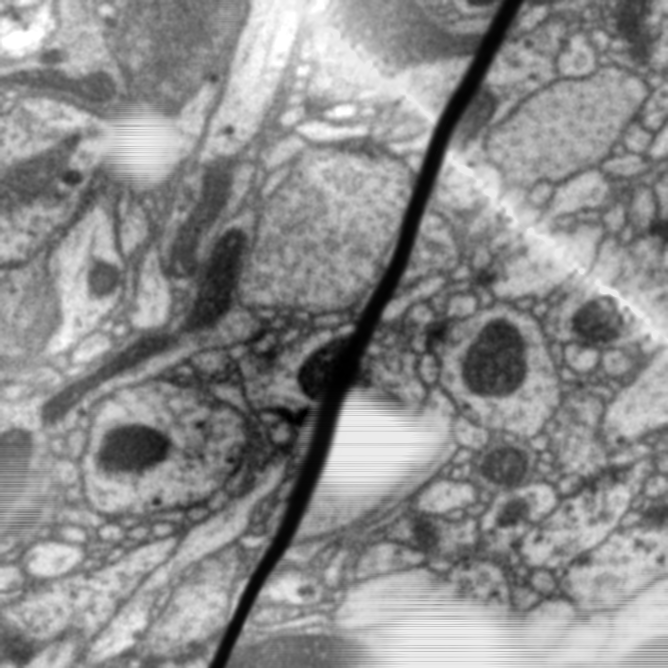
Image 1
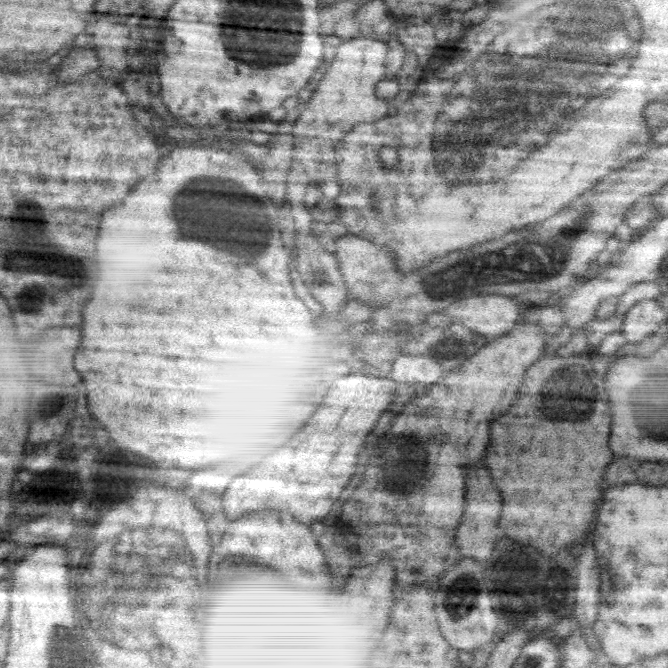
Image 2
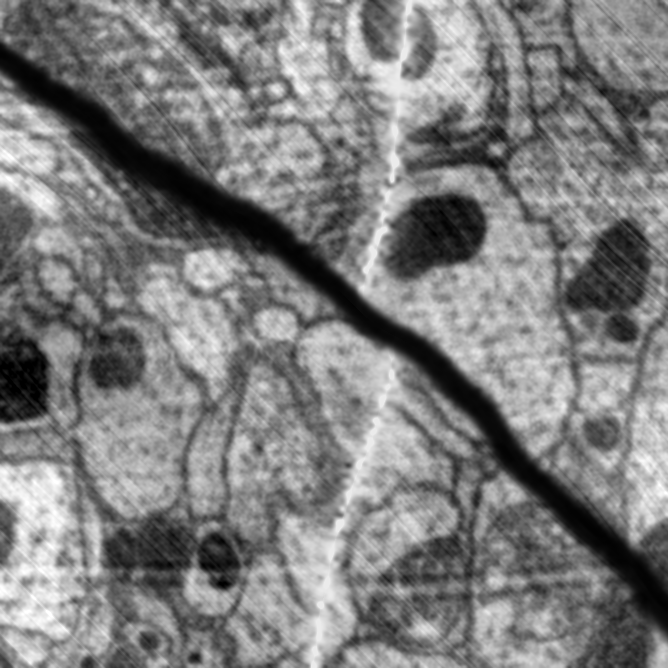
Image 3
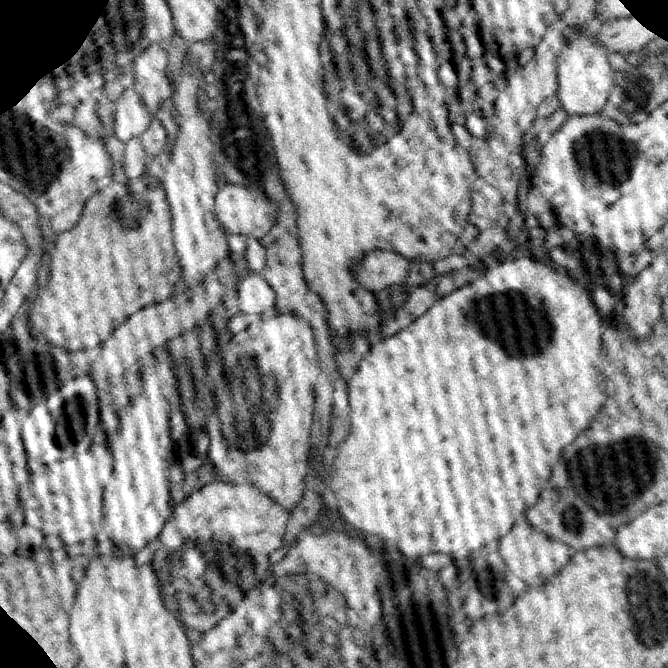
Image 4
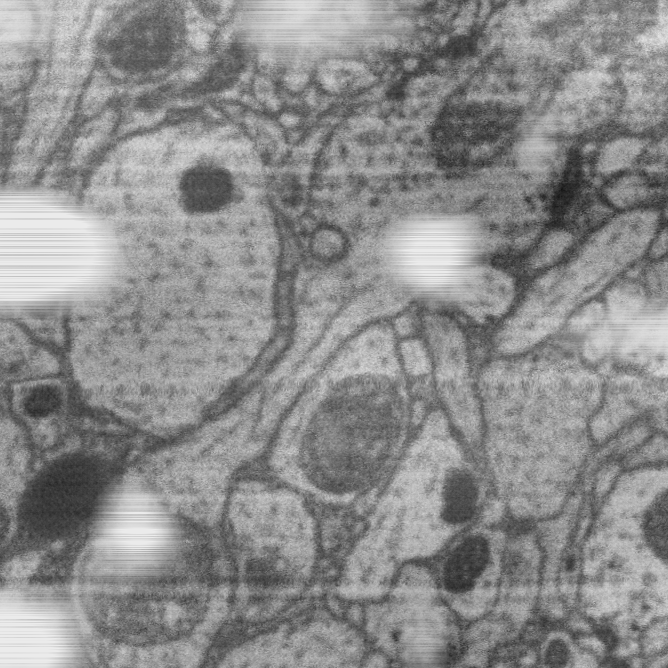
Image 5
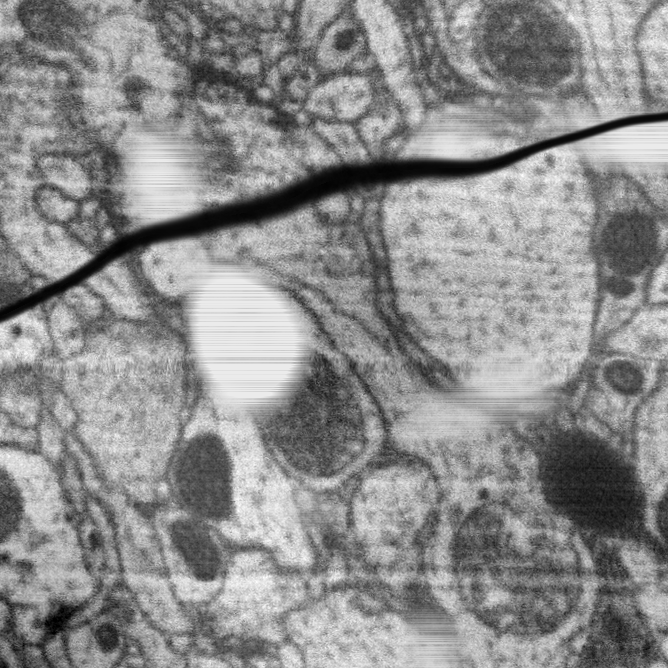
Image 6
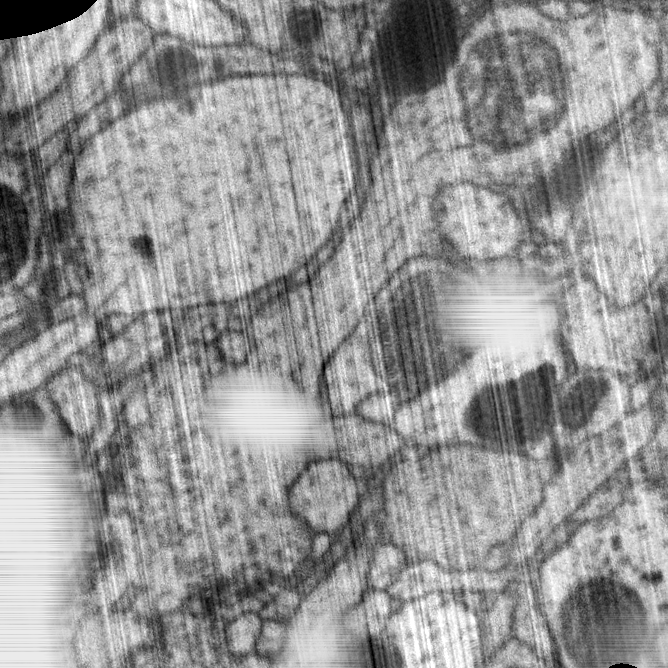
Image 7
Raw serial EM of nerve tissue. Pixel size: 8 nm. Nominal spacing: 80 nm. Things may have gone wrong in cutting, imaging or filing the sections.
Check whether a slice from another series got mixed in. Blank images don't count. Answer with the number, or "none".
1

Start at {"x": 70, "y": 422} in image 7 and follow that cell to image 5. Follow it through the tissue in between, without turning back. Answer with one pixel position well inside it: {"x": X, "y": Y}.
{"x": 337, "y": 76}

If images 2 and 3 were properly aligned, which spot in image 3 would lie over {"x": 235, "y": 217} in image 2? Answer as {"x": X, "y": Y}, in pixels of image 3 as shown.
{"x": 419, "y": 240}

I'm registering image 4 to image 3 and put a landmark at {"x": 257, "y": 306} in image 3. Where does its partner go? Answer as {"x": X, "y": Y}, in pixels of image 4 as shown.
{"x": 248, "y": 272}

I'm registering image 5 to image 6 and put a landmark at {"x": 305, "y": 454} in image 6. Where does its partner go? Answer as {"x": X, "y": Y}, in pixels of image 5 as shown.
{"x": 357, "y": 469}

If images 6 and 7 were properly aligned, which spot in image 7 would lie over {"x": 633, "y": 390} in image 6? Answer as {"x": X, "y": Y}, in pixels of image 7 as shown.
{"x": 320, "y": 19}

